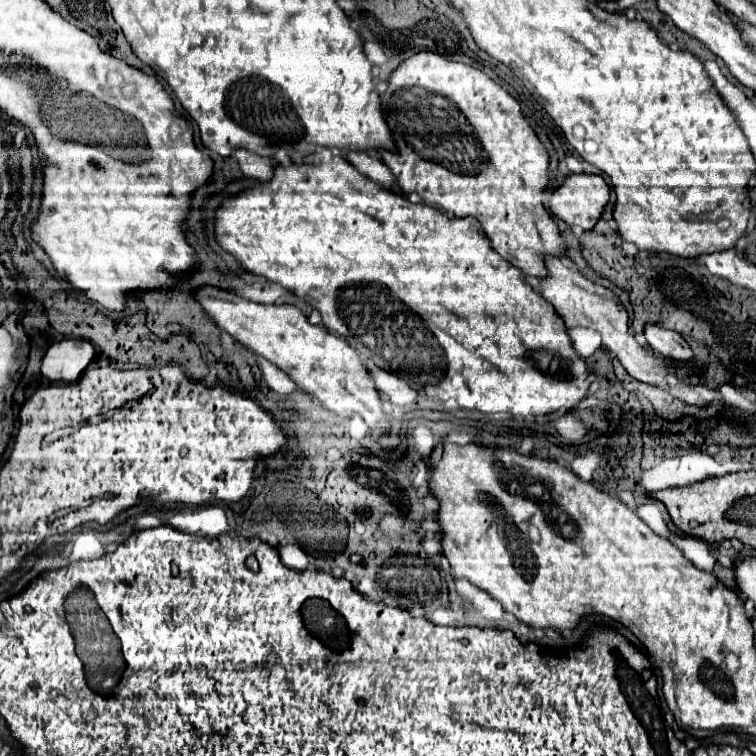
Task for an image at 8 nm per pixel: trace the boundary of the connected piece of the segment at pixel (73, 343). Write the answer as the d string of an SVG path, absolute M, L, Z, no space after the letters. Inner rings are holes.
M63 339L49 345L41 359L41 375L49 381L77 381L91 363L95 351L89 341Z

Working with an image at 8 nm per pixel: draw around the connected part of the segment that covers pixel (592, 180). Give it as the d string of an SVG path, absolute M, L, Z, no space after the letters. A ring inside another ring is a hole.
M571 173L559 187L549 191L549 209L567 225L577 225L587 231L601 217L609 201L609 189L609 183L601 175Z

